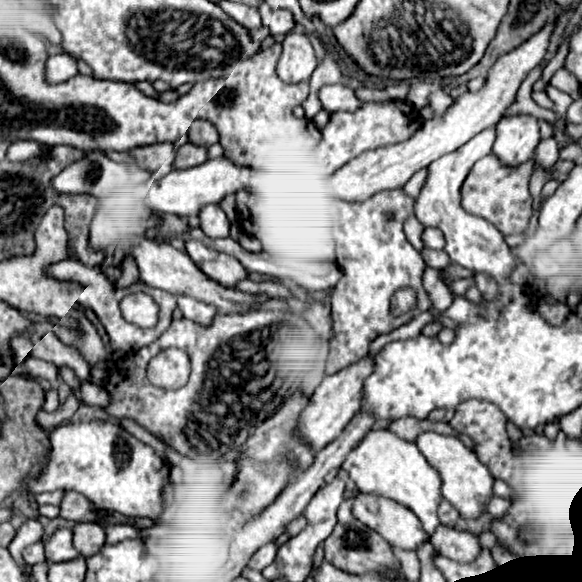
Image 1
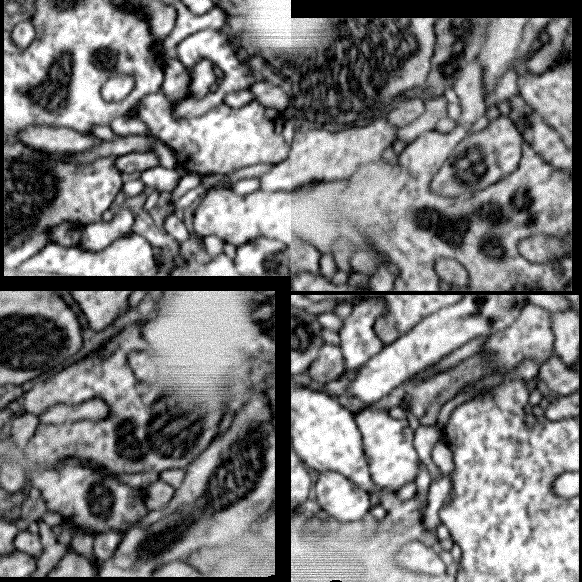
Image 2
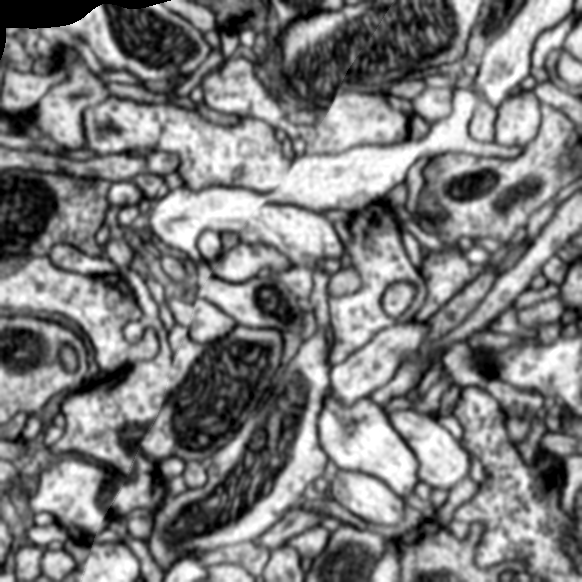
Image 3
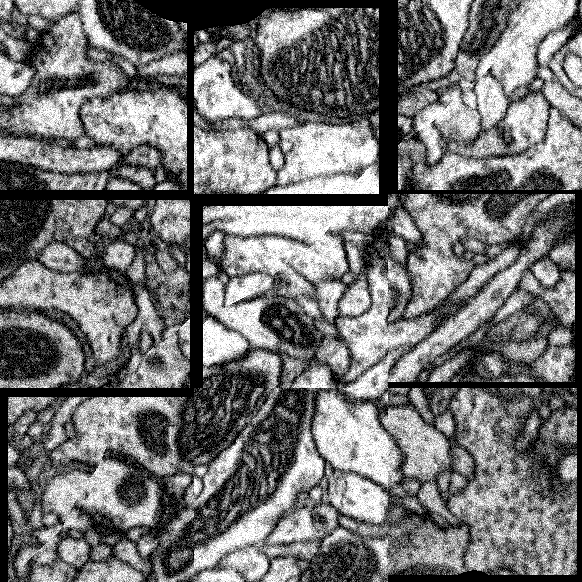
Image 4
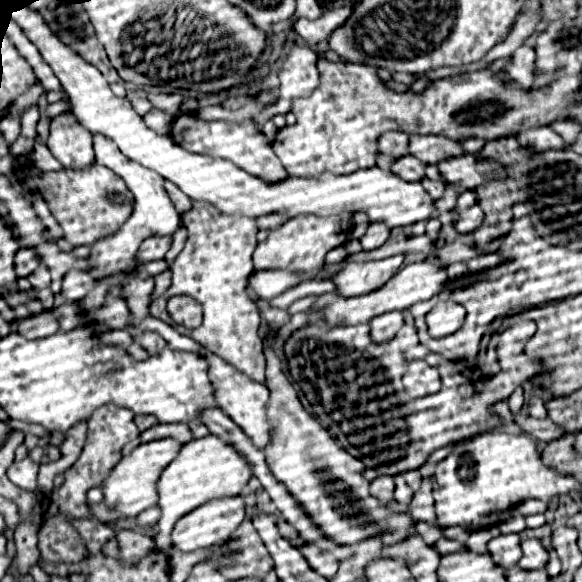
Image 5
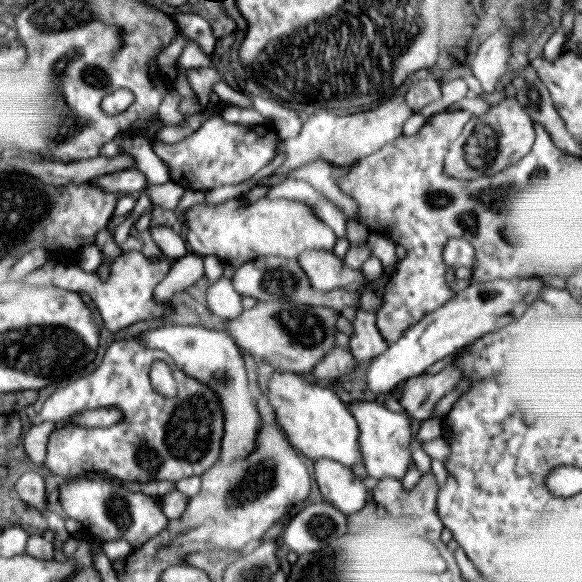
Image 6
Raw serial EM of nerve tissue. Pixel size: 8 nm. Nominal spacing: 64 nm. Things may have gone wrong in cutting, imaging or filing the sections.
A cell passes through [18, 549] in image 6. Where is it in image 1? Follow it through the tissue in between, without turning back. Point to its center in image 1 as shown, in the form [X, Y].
[60, 547]

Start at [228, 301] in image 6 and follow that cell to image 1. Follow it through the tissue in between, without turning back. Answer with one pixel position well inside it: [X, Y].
[214, 224]

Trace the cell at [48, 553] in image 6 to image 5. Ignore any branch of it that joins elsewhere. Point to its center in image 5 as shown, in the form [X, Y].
[505, 550]

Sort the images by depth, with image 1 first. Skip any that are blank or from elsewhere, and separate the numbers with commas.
1, 5, 3, 4, 2, 6

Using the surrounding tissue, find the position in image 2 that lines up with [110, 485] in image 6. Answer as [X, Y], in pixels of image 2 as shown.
[93, 479]

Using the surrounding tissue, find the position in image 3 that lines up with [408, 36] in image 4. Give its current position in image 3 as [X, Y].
[413, 19]

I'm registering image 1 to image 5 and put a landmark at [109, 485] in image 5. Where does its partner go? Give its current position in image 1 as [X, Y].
[478, 475]

